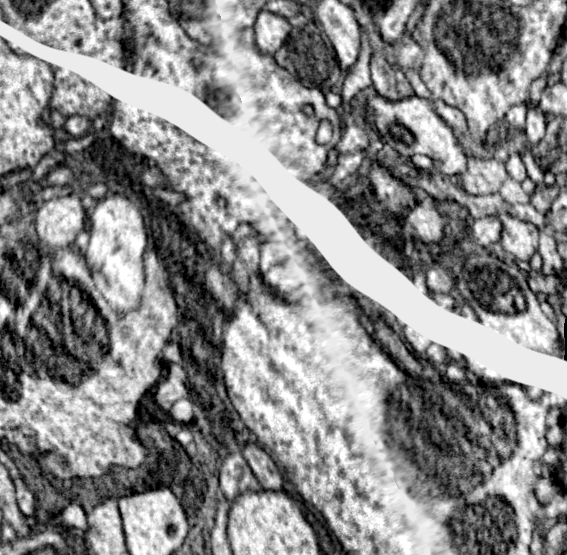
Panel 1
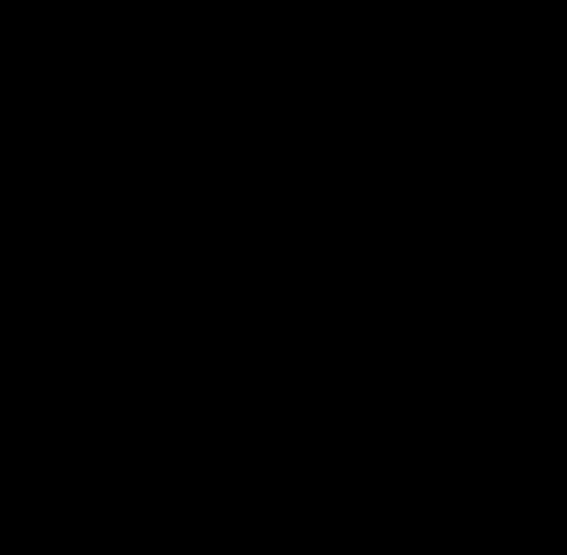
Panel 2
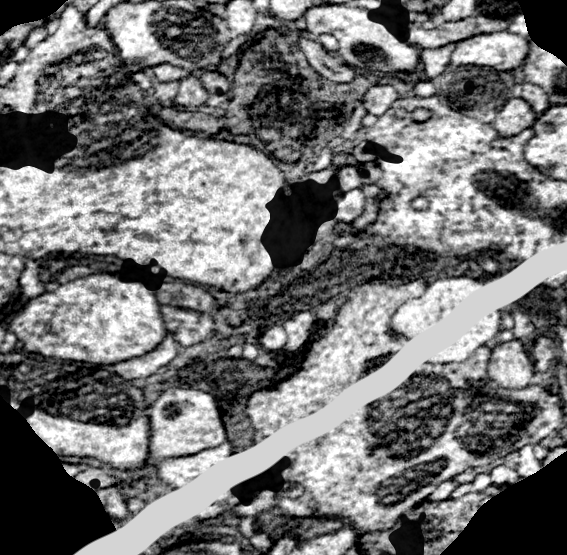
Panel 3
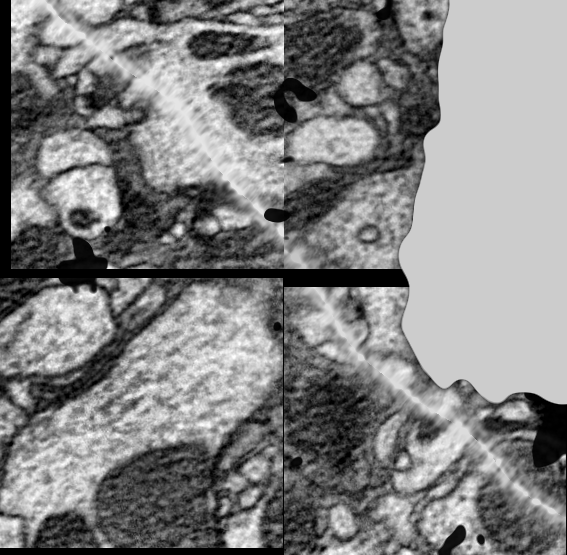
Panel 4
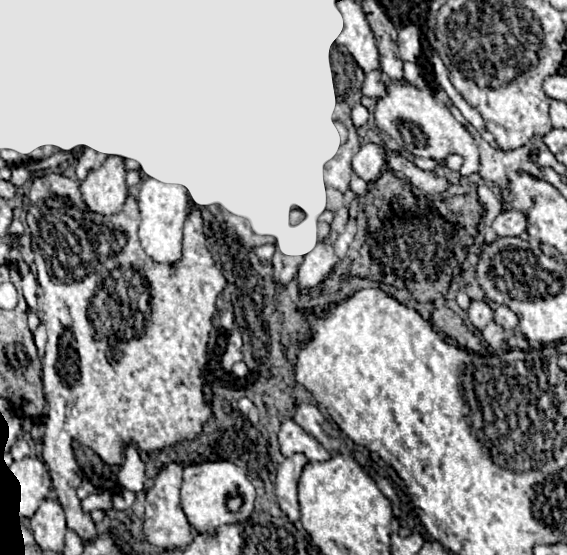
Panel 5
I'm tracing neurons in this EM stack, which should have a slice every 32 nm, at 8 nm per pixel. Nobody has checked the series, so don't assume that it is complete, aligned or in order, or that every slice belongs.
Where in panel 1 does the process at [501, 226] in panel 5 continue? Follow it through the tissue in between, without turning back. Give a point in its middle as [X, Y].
[484, 232]

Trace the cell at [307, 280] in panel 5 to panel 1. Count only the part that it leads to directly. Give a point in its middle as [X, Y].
[285, 277]

